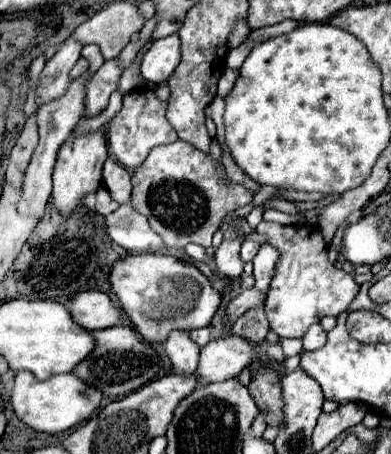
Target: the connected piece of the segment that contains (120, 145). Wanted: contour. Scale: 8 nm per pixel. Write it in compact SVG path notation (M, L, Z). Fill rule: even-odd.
M141 87L135 89L131 93L127 93L123 97L123 107L121 111L109 121L109 129L107 129L107 145L111 147L111 155L127 169L135 169L139 167L149 151L157 145L165 145L165 143L173 143L177 141L177 133L175 129L169 125L167 117L167 101L161 101L153 89L149 87Z

